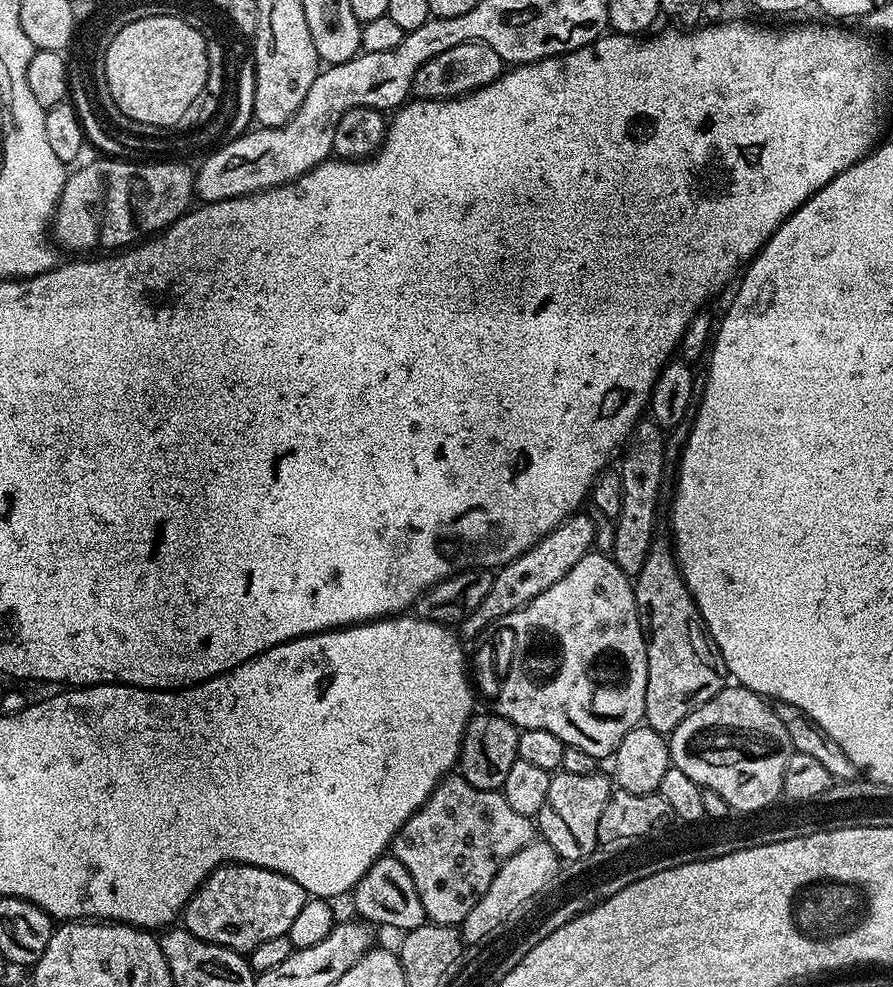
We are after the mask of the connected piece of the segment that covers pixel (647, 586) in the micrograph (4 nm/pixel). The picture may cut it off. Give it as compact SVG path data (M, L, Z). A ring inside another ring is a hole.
M649 551L640 575L634 580L636 609L640 612L648 642L644 720L655 732L671 734L691 712L716 695L717 661L704 657L704 651L710 648L710 637L677 561L671 555L656 551Z

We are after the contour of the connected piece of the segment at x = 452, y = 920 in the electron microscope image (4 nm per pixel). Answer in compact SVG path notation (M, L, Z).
M452 774L437 784L436 789L432 791L427 802L418 809L413 816L404 823L404 827L396 833L391 845L391 855L398 857L402 862L402 866L406 866L406 870L410 874L410 878L414 878L414 886L420 895L420 901L424 907L424 915L433 925L436 926L456 926L466 918L466 914L470 914L470 910L474 910L474 906L482 898L482 894L486 894L486 890L490 890L490 882L494 882L494 878L498 874L498 870L508 859L514 854L518 854L518 850L522 850L526 845L531 844L534 839L532 833L533 821L529 817L517 814L510 807L510 802L506 802L503 791L492 791L490 789L476 789L468 780L460 774Z

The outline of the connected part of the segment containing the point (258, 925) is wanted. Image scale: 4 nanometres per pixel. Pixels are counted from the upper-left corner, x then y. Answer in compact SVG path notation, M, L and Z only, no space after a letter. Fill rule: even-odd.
M230 863L214 869L204 879L183 909L182 920L184 916L183 923L198 939L248 954L262 942L270 942L270 938L287 936L305 899L304 888L281 872Z

